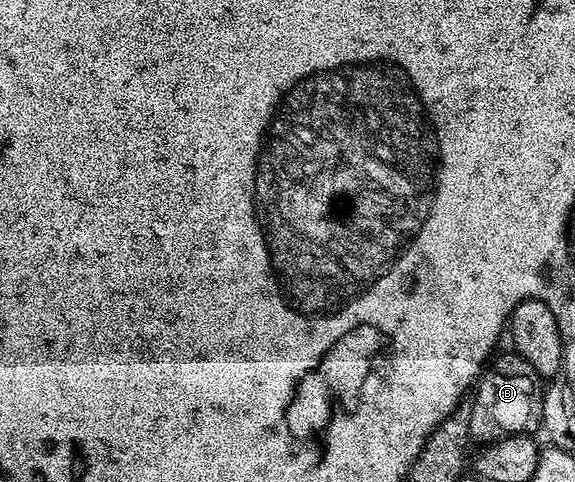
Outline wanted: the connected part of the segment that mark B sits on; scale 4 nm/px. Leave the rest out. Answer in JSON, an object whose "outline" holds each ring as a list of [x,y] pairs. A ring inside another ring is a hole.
{"outline":[[[509,351],[503,355],[496,354],[490,360],[488,369],[480,374],[474,391],[473,401],[470,400],[469,406],[469,429],[470,438],[476,439],[476,444],[486,445],[496,443],[498,439],[504,439],[510,435],[522,435],[524,433],[535,433],[540,430],[543,421],[543,396],[545,394],[545,383],[538,372],[532,367],[531,363],[525,360],[516,352]]]}

